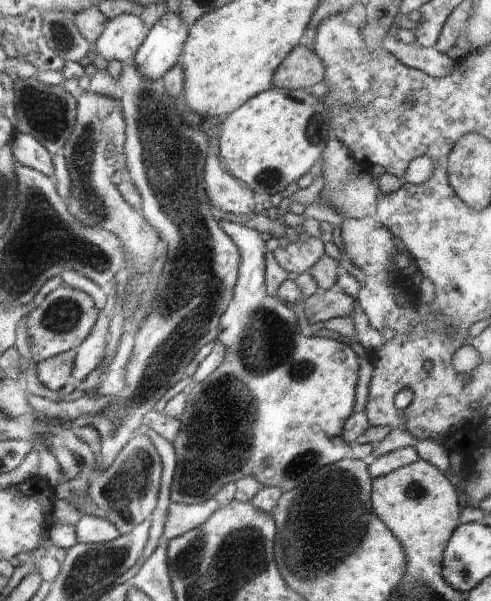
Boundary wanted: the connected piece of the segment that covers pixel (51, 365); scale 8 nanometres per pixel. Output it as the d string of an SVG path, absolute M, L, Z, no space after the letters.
M77 349L42 361L37 365L39 381L46 388L61 391L72 378L74 369L76 369L78 355L79 351Z

